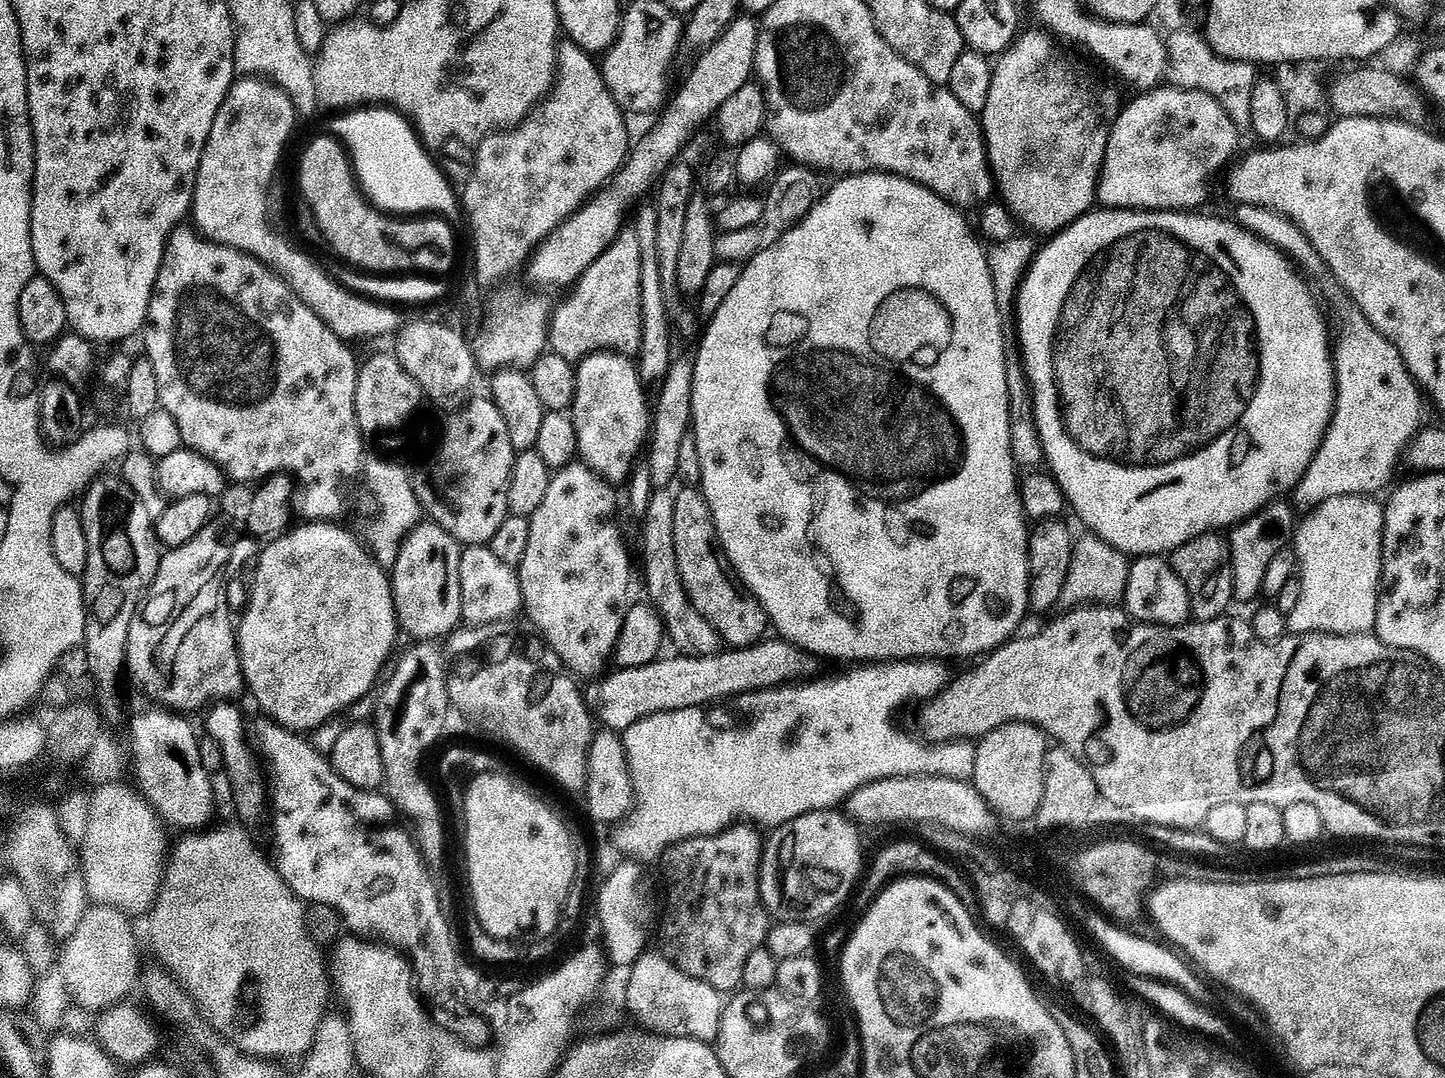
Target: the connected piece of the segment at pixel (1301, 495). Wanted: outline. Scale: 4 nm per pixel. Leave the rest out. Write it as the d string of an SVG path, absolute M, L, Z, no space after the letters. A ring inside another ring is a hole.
M1340 294L1336 304L1344 311L1344 333L1340 345L1334 348L1336 411L1316 457L1294 489L1294 508L1300 514L1313 512L1330 498L1380 494L1376 492L1387 486L1396 463L1401 463L1408 445L1422 428L1422 392L1404 365L1402 354L1360 313L1347 294Z

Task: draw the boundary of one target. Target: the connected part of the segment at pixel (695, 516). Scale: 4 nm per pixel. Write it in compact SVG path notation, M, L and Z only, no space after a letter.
M696 486L681 487L681 492L675 493L674 502L674 550L678 554L678 574L682 578L682 584L694 610L702 614L704 624L712 627L722 639L725 640L729 649L749 648L752 644L759 644L765 639L769 631L770 621L764 612L764 607L757 602L755 596L744 587L740 577L736 575L731 562L720 547L720 541L716 535L716 524L712 521L712 511L708 505L708 499L703 491Z

